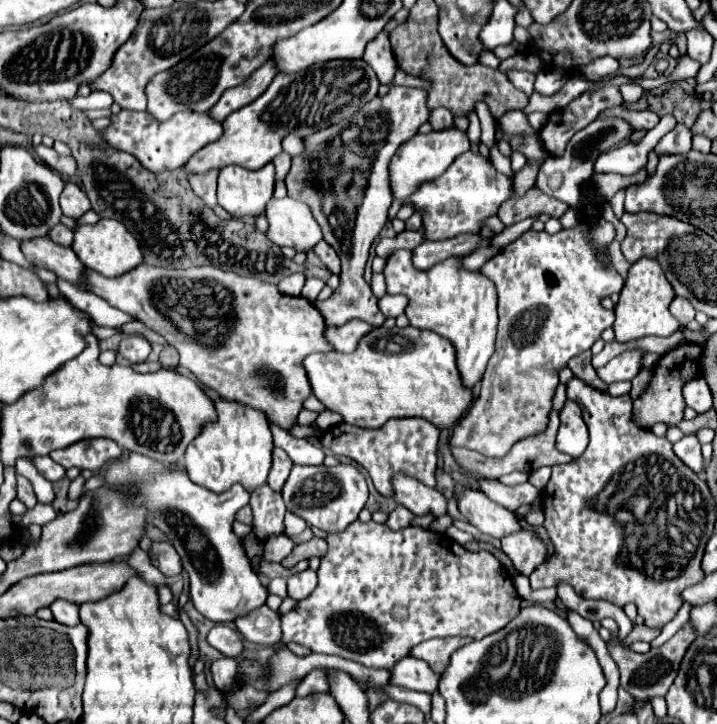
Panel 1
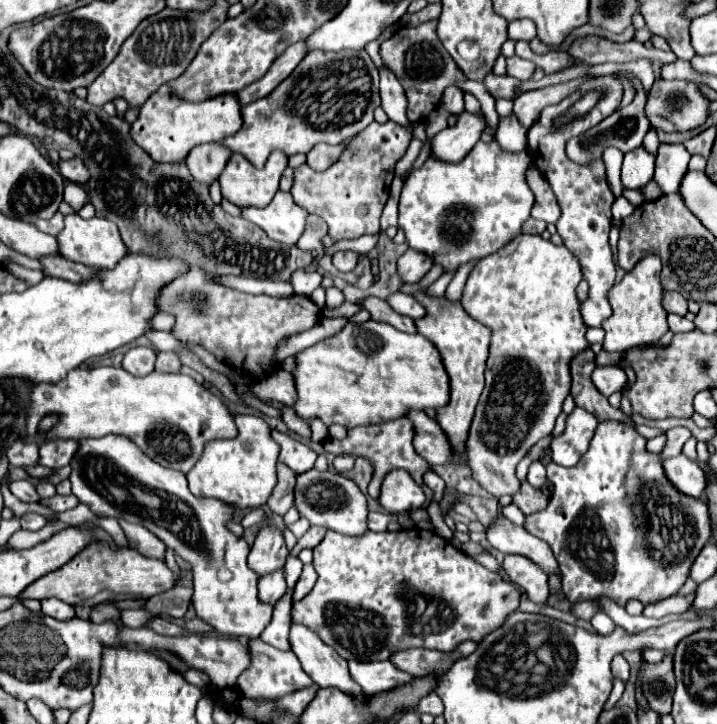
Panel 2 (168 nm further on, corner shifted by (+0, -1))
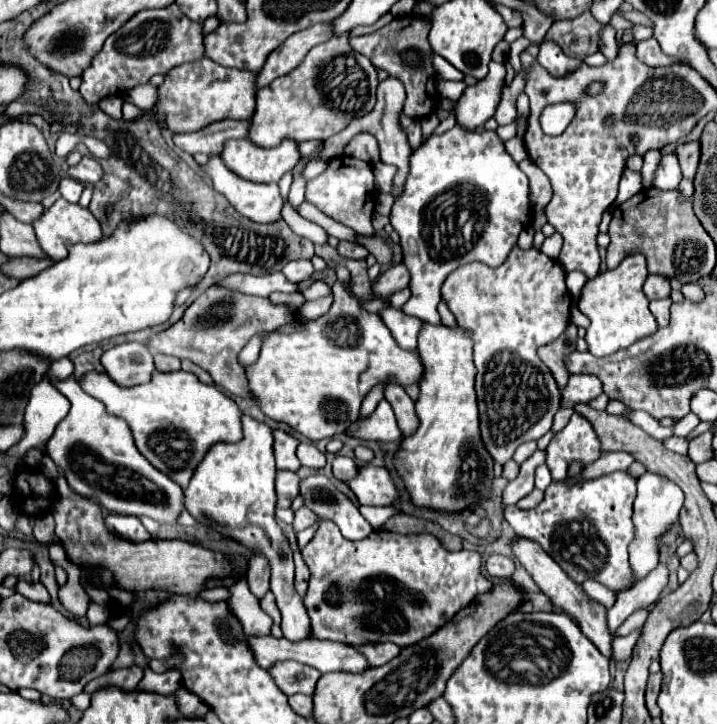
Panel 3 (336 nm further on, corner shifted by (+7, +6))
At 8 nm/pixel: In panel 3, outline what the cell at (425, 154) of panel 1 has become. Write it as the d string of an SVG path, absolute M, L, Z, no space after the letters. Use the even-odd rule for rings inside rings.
M491 61L487 77L481 79L477 85L465 89L465 93L455 105L457 123L465 131L475 131L487 119L493 117L501 97L503 79L505 79L505 65Z

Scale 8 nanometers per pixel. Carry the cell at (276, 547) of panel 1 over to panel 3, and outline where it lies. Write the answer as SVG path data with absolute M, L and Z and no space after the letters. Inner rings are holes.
M267 591L267 593L265 593L265 597L261 597L259 605L261 605L261 609L263 609L263 611L267 611L267 613L271 615L271 619L273 619L275 623L279 623L279 621L281 621L281 615L279 615L279 609L277 609L277 605L275 605L275 597L273 597L273 593L271 593L271 591Z

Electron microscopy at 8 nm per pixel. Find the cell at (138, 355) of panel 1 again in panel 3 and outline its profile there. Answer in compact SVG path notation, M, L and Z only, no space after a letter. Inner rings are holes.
M121 343L111 347L101 357L103 369L119 385L139 385L139 381L149 381L155 371L151 349L145 343Z

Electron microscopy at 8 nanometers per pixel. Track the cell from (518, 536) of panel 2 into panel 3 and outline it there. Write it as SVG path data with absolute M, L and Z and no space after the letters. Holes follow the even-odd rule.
M519 537L517 541L511 543L511 549L513 549L513 555L519 559L519 563L521 563L521 565L527 569L527 573L533 577L533 581L537 583L537 587L551 599L551 603L553 603L557 609L565 611L569 617L573 617L573 619L579 623L581 631L593 641L593 645L597 645L597 649L609 657L609 655L611 655L611 633L609 633L607 623L605 623L605 607L599 605L597 601L589 599L577 583L569 581L567 573L565 573L565 571L541 549L541 545L537 545L535 541L521 539L521 537Z

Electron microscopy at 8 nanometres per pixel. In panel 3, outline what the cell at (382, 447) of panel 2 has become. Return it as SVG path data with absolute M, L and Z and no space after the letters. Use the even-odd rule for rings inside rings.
M336 454L332 463L332 471L338 480L351 481L358 474L358 466L353 458Z

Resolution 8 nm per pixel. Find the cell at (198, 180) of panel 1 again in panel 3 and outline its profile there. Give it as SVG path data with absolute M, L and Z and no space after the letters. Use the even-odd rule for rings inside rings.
M217 121L213 125L207 125L205 129L199 129L197 133L181 133L173 135L173 143L189 153L205 153L209 157L219 155L223 151L225 141L229 139L243 139L249 131L249 121Z

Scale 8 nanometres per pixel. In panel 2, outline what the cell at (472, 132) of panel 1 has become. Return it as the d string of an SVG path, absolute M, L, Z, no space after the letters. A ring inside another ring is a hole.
M448 86L444 90L442 96L442 106L450 112L450 114L460 114L464 112L464 102L462 102L462 90L456 86Z

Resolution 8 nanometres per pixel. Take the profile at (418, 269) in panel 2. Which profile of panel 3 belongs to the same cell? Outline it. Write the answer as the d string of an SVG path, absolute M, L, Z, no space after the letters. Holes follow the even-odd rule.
M391 263L389 269L375 281L373 291L377 295L391 295L397 289L403 289L409 285L409 271L403 263Z

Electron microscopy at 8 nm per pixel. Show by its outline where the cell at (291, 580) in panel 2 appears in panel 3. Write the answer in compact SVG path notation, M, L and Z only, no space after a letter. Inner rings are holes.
M243 415L241 423L243 423L243 439L241 441L215 443L213 447L209 447L209 451L205 453L203 461L193 471L193 477L185 489L185 507L197 519L199 519L199 511L205 513L205 517L209 517L213 523L217 523L217 529L221 535L227 535L227 537L247 545L251 551L263 553L269 559L271 591L275 593L277 607L279 607L281 617L283 617L281 619L283 637L289 641L303 641L303 639L313 637L313 633L309 627L309 615L303 609L303 599L293 587L293 549L289 547L289 541L285 539L283 531L279 529L279 525L275 521L275 471L277 469L275 469L275 459L273 459L273 435L265 423L261 423L249 415Z

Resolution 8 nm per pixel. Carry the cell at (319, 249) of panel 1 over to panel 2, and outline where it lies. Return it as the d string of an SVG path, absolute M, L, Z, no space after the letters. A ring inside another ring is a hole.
M350 250L348 252L336 252L332 256L332 262L340 272L350 272L350 270L354 270L354 266L358 262L358 254L350 252Z

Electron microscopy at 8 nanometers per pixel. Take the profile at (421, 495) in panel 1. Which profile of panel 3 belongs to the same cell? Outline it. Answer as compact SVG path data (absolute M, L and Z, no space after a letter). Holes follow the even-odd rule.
M363 465L359 475L347 483L361 505L391 505L399 497L399 489L387 467Z

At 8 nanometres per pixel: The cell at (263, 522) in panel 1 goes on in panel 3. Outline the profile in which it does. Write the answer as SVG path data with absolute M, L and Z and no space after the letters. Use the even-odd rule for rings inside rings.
M253 553L247 565L247 583L255 597L263 597L269 591L269 575L269 559L265 559L261 553Z

